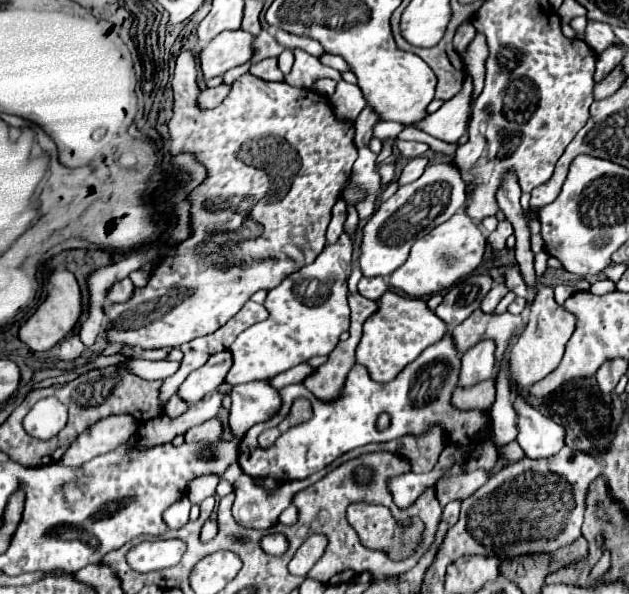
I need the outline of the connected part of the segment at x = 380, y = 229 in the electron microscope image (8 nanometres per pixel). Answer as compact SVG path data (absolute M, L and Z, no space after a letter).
M432 164L416 182L400 186L394 196L380 204L372 220L368 220L368 224L362 230L362 274L368 278L390 276L396 268L404 264L412 244L424 238L432 228L452 218L460 208L464 208L464 200L466 186L454 164Z

